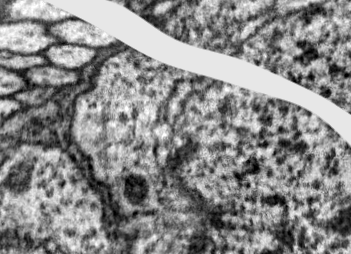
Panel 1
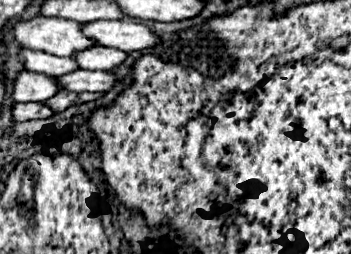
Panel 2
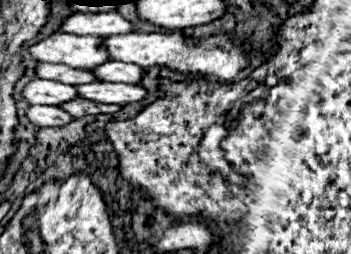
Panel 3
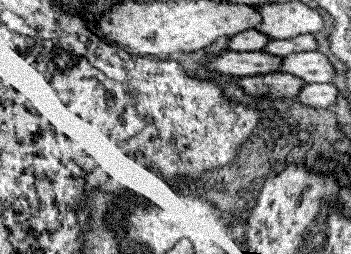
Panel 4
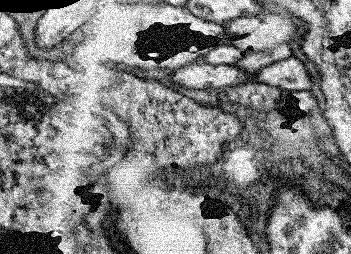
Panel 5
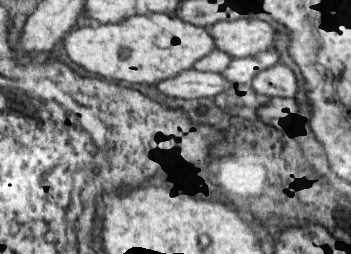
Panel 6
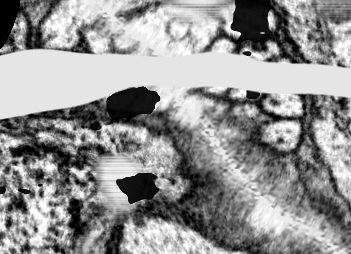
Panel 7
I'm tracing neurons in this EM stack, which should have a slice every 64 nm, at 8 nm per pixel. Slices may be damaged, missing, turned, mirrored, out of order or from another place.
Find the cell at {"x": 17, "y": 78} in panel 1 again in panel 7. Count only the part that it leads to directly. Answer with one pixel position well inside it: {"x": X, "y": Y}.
{"x": 283, "y": 102}

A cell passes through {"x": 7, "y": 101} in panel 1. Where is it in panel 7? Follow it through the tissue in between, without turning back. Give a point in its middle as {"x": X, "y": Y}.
{"x": 285, "y": 134}

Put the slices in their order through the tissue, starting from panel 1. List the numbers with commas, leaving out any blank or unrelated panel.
1, 2, 3, 4, 5, 6, 7

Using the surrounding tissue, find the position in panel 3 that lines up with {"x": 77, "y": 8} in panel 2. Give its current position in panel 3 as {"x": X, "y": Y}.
{"x": 79, "y": 23}

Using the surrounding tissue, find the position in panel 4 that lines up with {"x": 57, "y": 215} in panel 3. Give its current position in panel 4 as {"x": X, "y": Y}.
{"x": 305, "y": 187}

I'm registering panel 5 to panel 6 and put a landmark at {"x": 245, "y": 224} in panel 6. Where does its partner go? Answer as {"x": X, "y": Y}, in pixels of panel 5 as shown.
{"x": 245, "y": 218}

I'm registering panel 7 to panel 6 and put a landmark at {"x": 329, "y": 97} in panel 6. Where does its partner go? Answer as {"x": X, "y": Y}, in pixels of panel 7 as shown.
{"x": 342, "y": 116}

